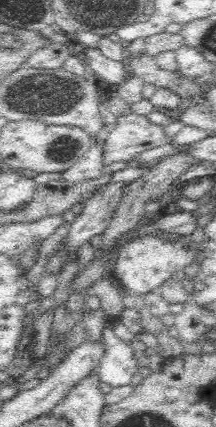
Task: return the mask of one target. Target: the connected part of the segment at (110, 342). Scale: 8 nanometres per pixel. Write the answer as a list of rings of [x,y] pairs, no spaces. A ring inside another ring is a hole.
[[[107,326],[102,333],[103,356],[97,365],[102,384],[120,387],[126,385],[139,372],[137,358],[130,343],[120,340],[114,334],[113,326]]]

